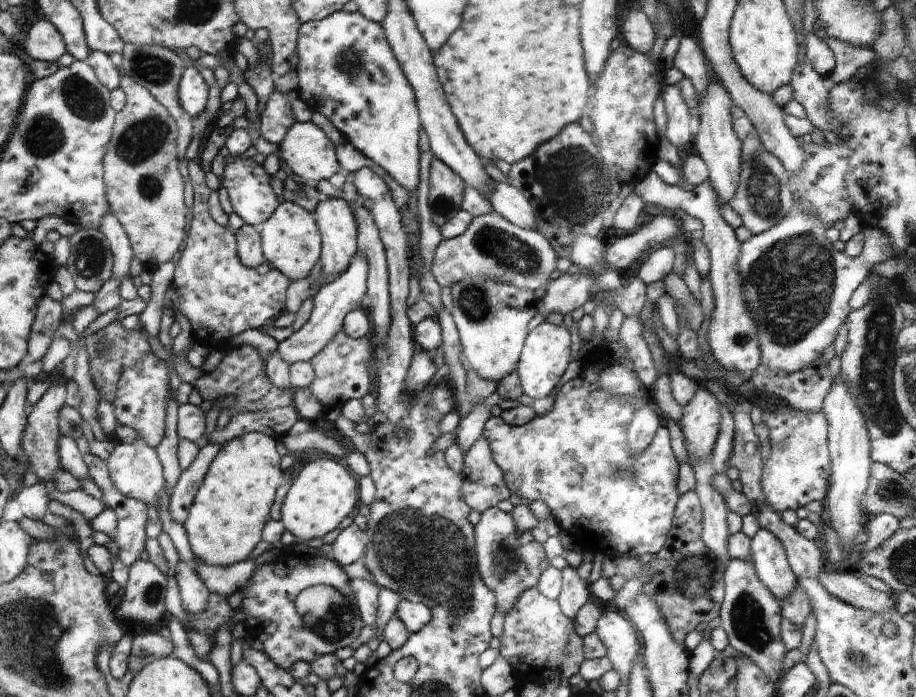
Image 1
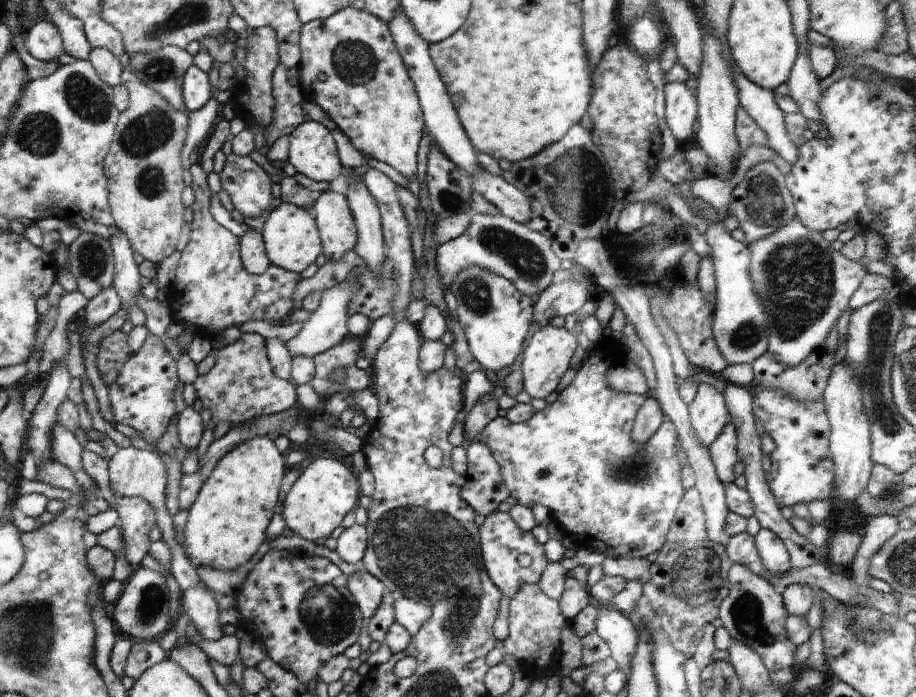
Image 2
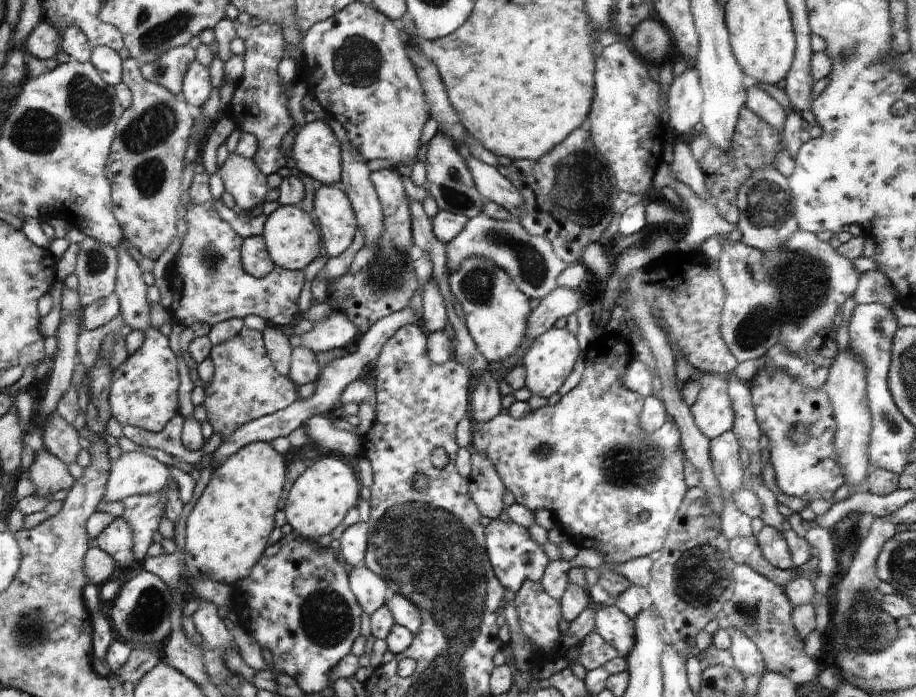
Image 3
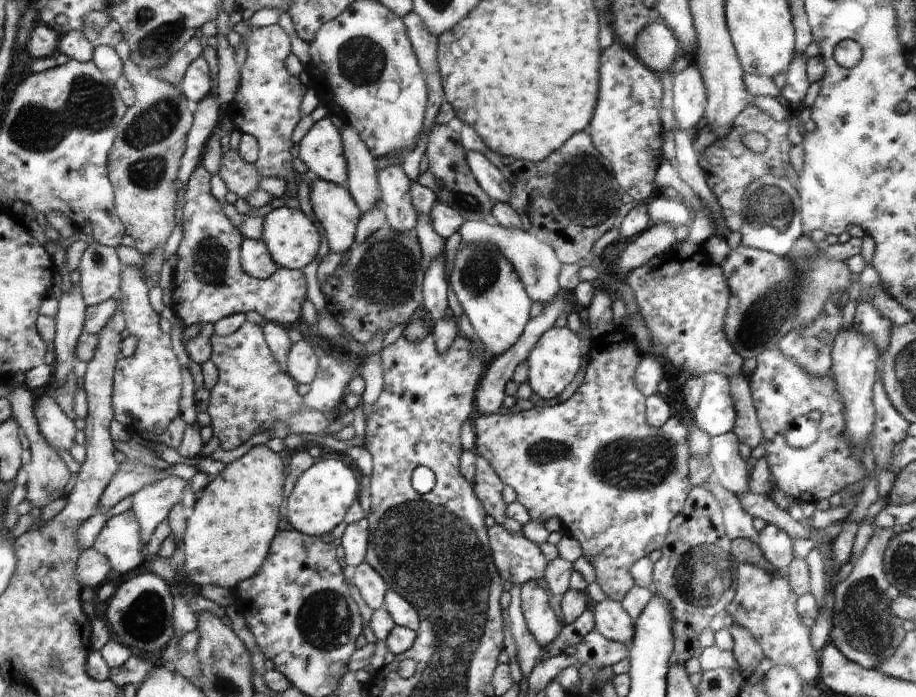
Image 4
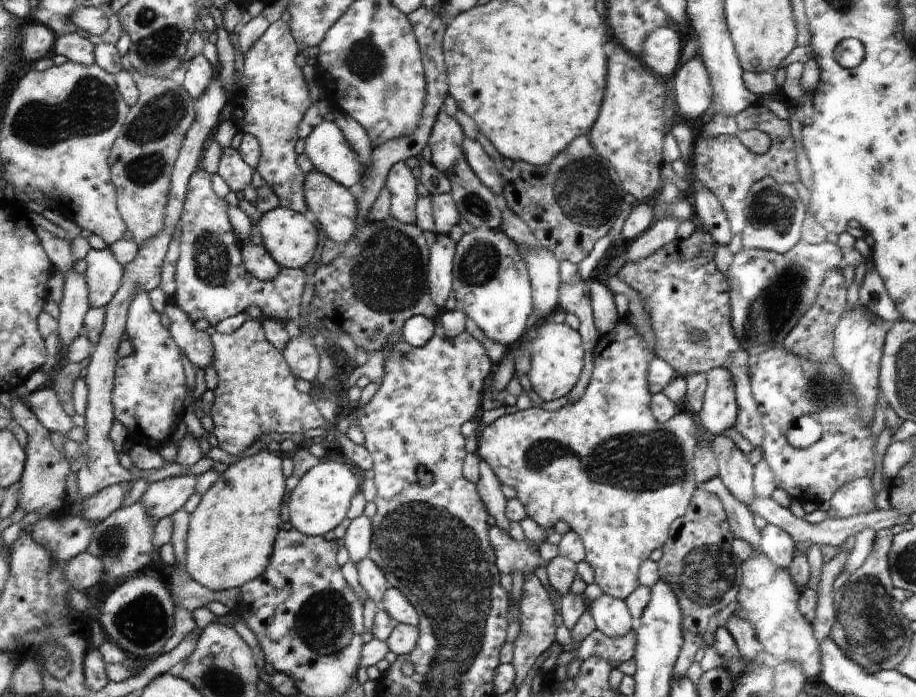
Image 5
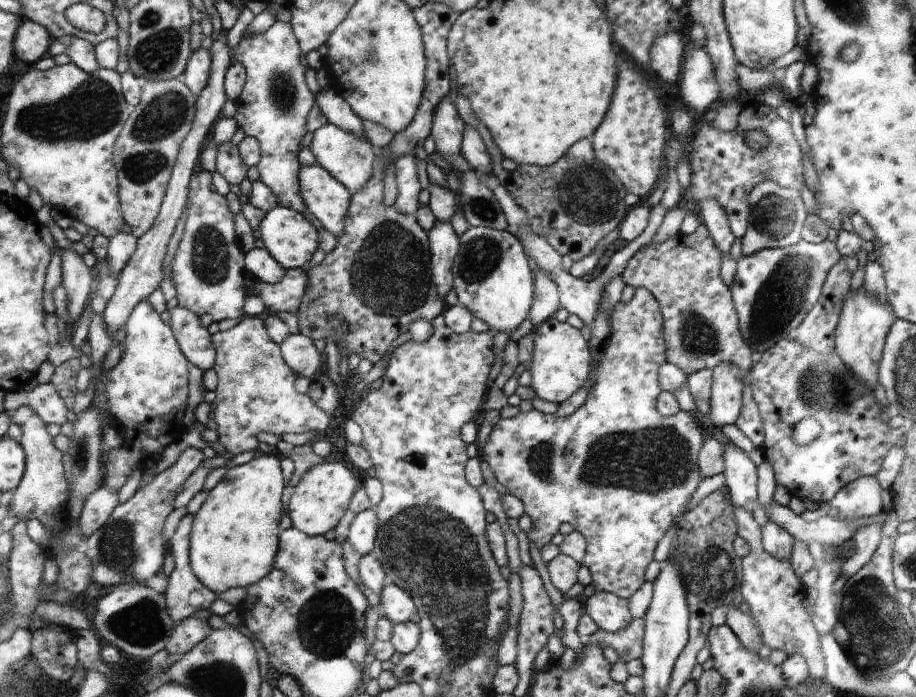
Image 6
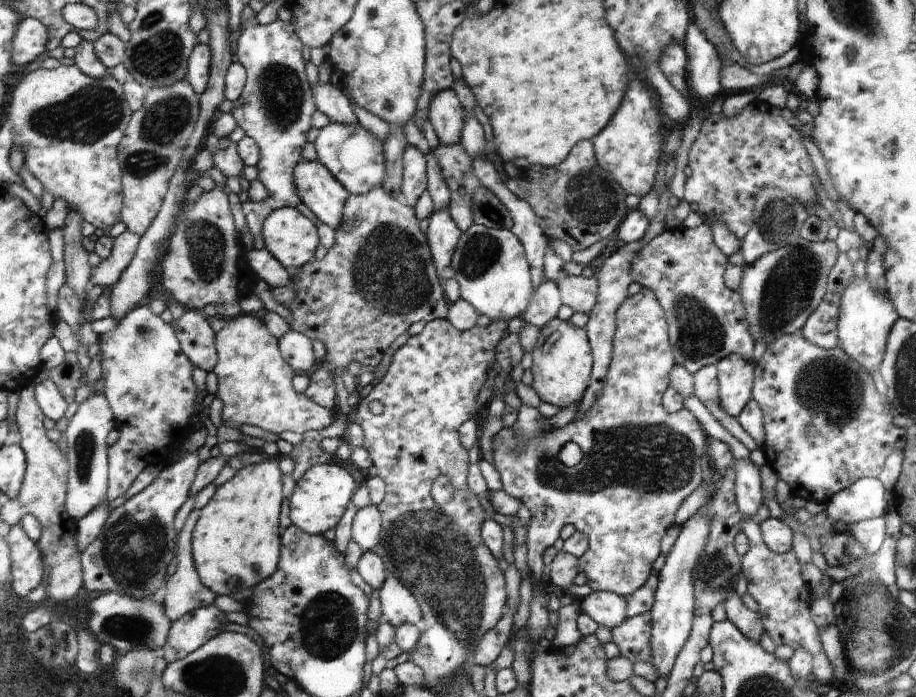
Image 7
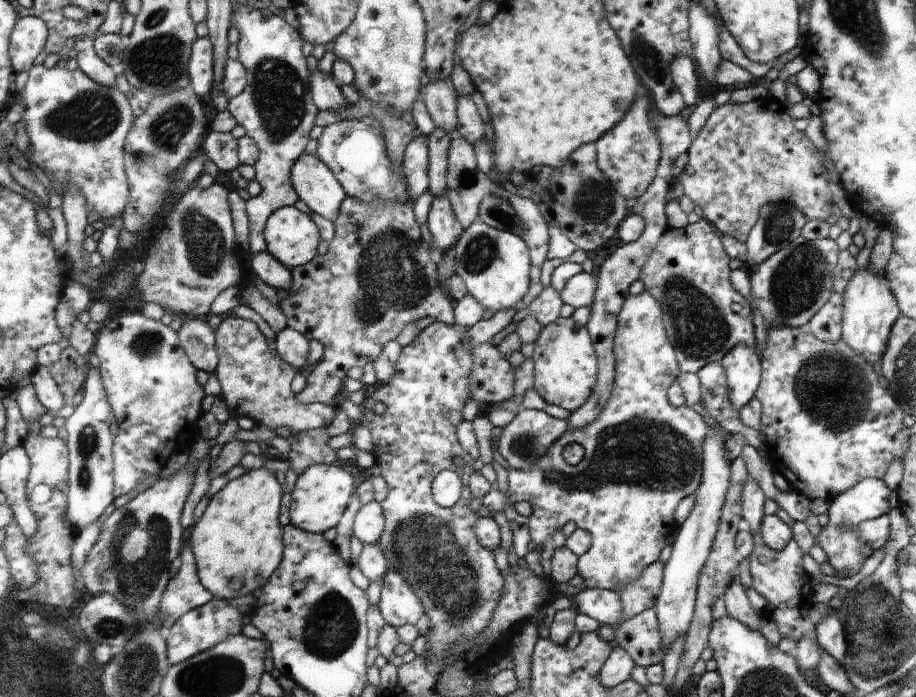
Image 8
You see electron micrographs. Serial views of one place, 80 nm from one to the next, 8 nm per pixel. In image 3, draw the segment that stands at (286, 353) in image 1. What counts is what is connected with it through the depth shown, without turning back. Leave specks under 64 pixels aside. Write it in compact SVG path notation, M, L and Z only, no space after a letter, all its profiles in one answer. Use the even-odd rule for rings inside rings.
M331 310L331 313L321 322L314 322L312 329L306 332L306 334L302 334L302 336L289 336L289 342L292 349L298 348L298 346L306 346L310 352L316 355L320 352L324 353L344 348L351 342L357 343L358 337L358 328L352 324L351 320L344 316L342 312Z

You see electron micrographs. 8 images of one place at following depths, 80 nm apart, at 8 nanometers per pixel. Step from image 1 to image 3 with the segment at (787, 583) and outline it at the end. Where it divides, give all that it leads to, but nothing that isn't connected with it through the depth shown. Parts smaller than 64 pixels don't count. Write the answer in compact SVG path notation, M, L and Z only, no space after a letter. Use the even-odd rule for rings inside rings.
M765 525L755 538L764 559L771 566L778 569L792 569L794 567L790 547L780 531Z

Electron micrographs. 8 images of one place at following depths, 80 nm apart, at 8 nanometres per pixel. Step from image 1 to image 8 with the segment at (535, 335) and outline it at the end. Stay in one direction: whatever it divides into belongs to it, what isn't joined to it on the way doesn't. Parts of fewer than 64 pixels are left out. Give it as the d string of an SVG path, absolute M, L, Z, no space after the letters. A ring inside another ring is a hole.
M560 316L558 321L542 327L535 340L533 360L533 388L547 404L556 404L568 412L574 412L594 392L599 372L599 359L594 340L587 325L577 324L572 317Z

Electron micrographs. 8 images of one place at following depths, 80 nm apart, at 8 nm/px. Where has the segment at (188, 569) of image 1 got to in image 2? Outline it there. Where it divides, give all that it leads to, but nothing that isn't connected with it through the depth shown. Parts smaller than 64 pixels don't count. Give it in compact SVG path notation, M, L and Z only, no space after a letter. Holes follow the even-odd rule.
M203 583L184 591L183 607L204 639L220 640L224 636L218 620L218 602Z

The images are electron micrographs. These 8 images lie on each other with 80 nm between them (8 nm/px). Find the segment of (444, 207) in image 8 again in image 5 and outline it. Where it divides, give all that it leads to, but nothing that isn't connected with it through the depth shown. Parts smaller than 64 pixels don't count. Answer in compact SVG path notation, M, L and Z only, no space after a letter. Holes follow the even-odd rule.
M435 234L428 264L428 290L432 302L440 309L444 309L445 303L452 292L452 266L456 244L448 238L448 235Z

